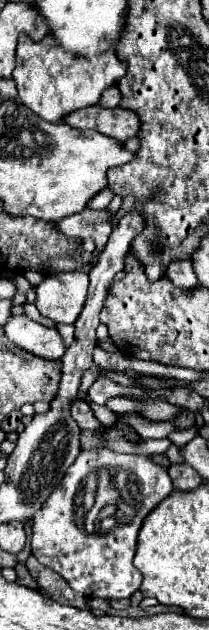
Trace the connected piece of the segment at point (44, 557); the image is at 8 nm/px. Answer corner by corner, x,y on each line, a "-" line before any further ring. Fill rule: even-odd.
108,448
80,452
44,506
30,518
32,554
40,564
66,578
74,592
86,598
132,598
132,594
140,590
142,584
142,574
132,564
138,530
144,516
156,508
172,488
174,486
168,470
152,462
148,456
118,454
-
102,468
112,468
116,470
114,474
122,470
122,488
120,480
110,480
118,490
122,490
122,500
96,504
100,480
100,474
96,470

